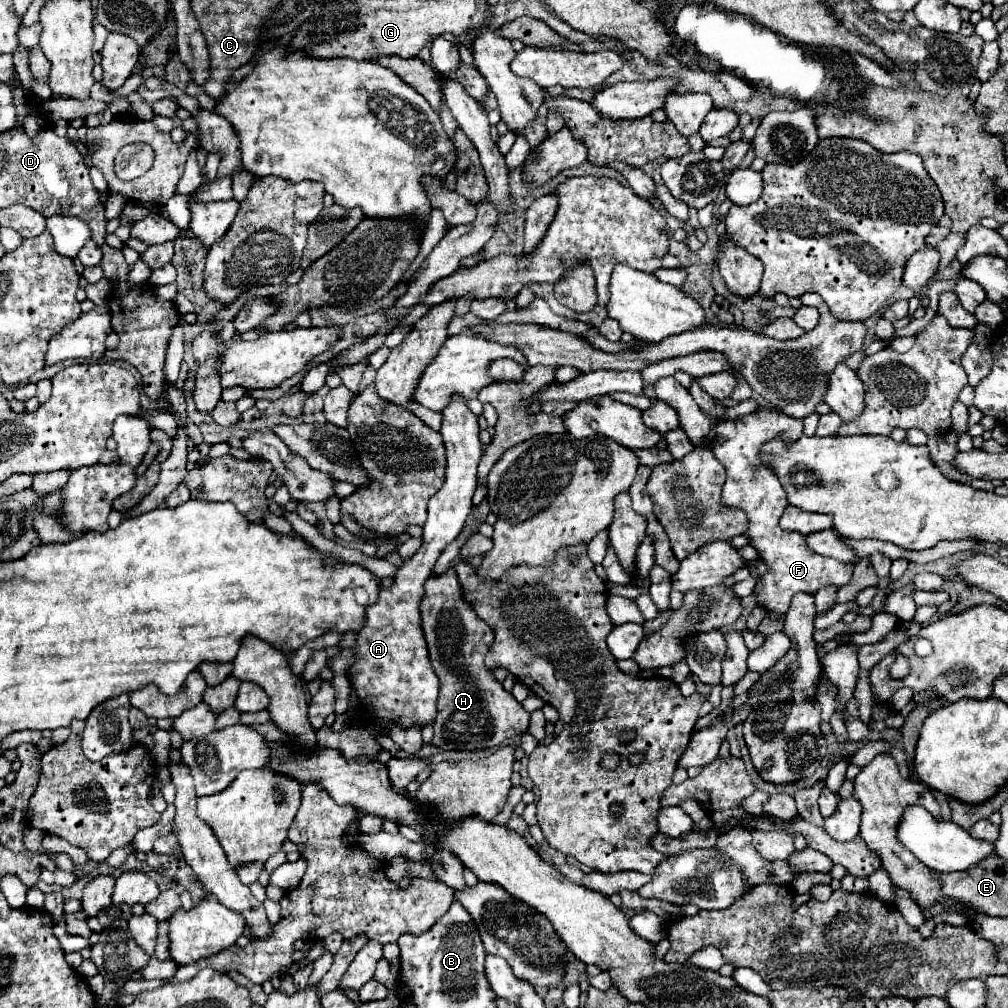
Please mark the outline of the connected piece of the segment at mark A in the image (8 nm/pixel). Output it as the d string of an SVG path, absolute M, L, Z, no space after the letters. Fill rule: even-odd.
M451 398L451 402L441 410L443 414L443 424L441 424L441 436L445 442L445 450L447 450L447 474L445 474L445 484L441 486L441 490L429 500L429 518L423 526L423 544L421 548L409 558L405 560L397 574L395 574L395 582L391 588L381 590L379 600L371 606L367 606L365 610L365 624L359 630L359 638L357 638L357 662L353 664L353 668L349 670L355 676L355 690L357 696L363 698L371 698L371 704L375 708L375 716L381 720L369 720L367 716L363 716L363 724L365 722L375 722L375 724L389 724L395 720L403 720L405 726L413 726L413 724L427 724L435 720L437 714L437 694L439 694L439 678L431 668L429 662L429 654L427 654L427 644L423 638L423 630L421 630L421 614L419 614L419 604L423 598L423 586L425 580L431 576L431 570L439 558L439 554L443 552L443 548L453 542L461 530L463 524L473 508L473 492L477 486L477 464L479 458L483 454L483 444L479 440L479 424L477 424L477 416L469 410L467 406L467 398Z

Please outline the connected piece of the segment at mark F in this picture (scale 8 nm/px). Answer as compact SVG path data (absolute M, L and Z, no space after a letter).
M753 412L747 416L741 416L737 420L719 422L717 424L717 436L713 440L713 454L727 470L727 480L723 484L721 502L725 506L739 508L747 514L747 532L751 546L759 552L759 558L765 562L765 574L757 578L757 586L753 590L757 604L763 606L769 612L785 614L791 606L791 598L799 592L815 594L819 588L825 586L845 586L853 578L853 564L845 564L833 558L825 558L821 554L815 554L809 546L803 534L799 532L787 532L781 530L779 518L783 510L789 506L783 486L779 484L777 476L759 464L759 446L777 434L783 434L789 440L803 436L803 420L795 420L781 412Z

